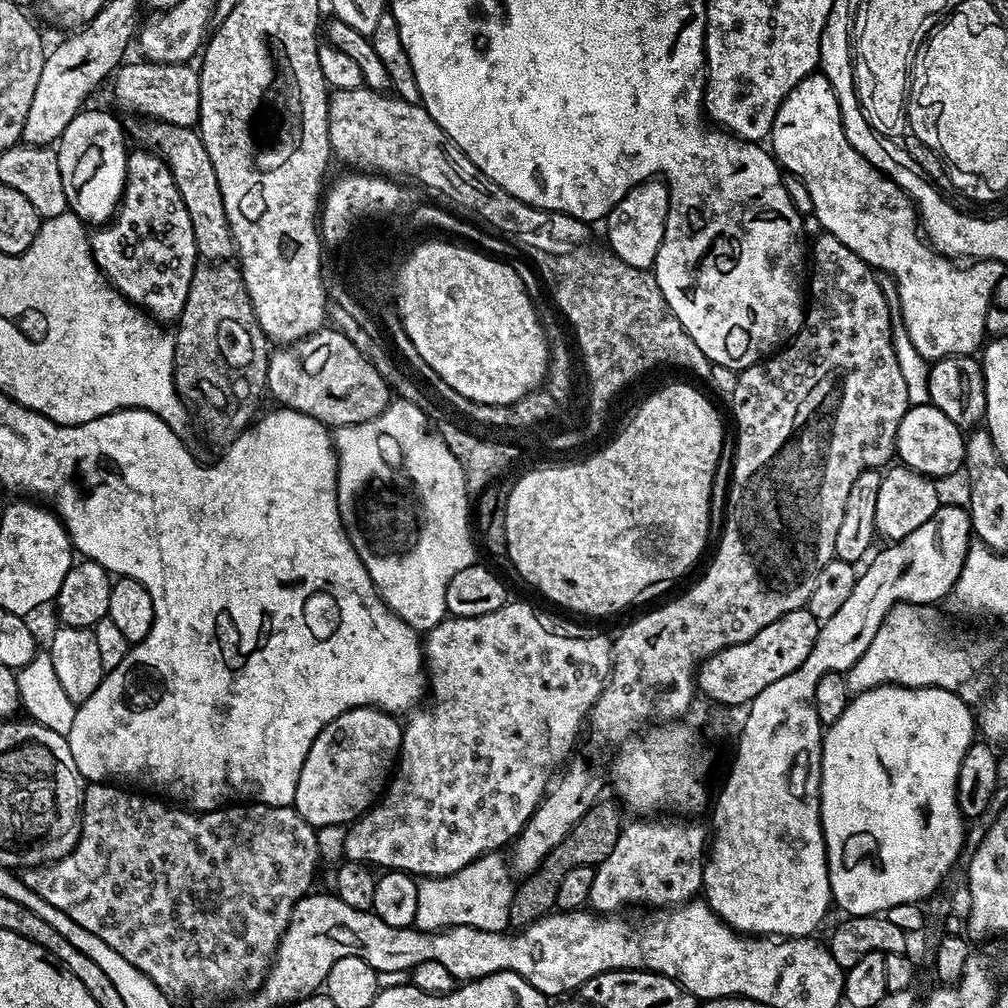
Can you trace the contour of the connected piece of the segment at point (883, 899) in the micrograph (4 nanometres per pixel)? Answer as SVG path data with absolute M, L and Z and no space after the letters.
M883 684L874 690L853 695L842 718L827 725L820 745L820 821L824 831L824 845L828 855L828 877L835 907L840 907L848 916L874 916L899 904L920 904L935 895L943 880L955 869L956 859L964 844L965 817L960 814L956 801L958 770L966 750L974 742L978 725L973 709L956 692L941 688L903 688L901 684Z

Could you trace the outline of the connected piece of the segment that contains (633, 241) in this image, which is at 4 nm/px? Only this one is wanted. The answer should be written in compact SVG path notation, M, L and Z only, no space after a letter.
M663 179L643 180L633 186L628 193L608 211L608 244L613 256L630 266L651 269L656 263L658 246L666 230L666 214L670 206L668 186Z

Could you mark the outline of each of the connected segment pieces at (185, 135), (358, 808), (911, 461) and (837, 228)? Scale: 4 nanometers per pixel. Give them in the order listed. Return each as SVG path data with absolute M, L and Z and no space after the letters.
M134 118L127 121L126 128L136 140L141 140L145 149L151 150L163 158L174 174L174 186L190 210L190 223L194 226L194 242L197 253L208 262L228 262L233 259L234 245L230 222L226 218L226 206L222 202L222 190L218 186L218 174L214 174L214 162L206 154L199 131L195 127L183 128L167 124L164 120L153 118Z
M375 706L351 708L334 718L334 722L327 724L318 734L318 738L314 738L306 754L306 762L302 762L302 774L298 774L294 805L298 815L315 829L335 824L349 825L360 819L379 801L395 769L403 733L401 721L393 713L383 712Z
M931 402L914 404L909 407L902 422L898 422L895 455L898 460L900 456L899 463L903 467L921 472L923 476L952 476L964 467L965 439L962 429L954 422L950 422L950 418L946 418L946 414L942 414L942 410L935 408Z
M817 70L811 72L806 78L802 78L802 82L798 82L798 86L794 86L794 90L790 90L790 94L786 94L786 98L782 102L782 106L778 106L778 114L774 118L774 126L770 133L770 151L776 158L776 163L780 165L784 172L794 174L798 178L802 178L802 182L806 186L806 190L810 190L810 198L814 202L812 214L818 218L823 231L827 235L838 238L838 242L843 242L845 246L850 246L850 250L854 250L854 254L858 254L858 258L862 258L867 262L873 270L885 276L891 276L896 283L896 300L900 304L900 312L898 308L899 323L906 330L906 334L910 334L910 342L914 342L914 350L918 350L918 354L922 354L922 358L926 361L941 360L947 356L970 356L979 353L982 348L982 341L986 336L984 327L984 319L988 316L989 308L993 307L994 300L992 295L996 292L996 287L1000 284L1006 272L1006 266L997 260L977 260L969 263L969 268L959 268L955 259L942 255L932 247L931 243L926 242L922 235L921 229L918 227L918 213L916 205L912 203L912 199L908 197L908 193L903 192L895 182L893 182L884 173L873 166L870 162L866 162L866 158L862 158L862 154L858 154L858 150L854 150L854 146L850 146L850 142L846 142L846 134L842 130L842 118L840 117L840 103L834 94L834 86L832 81L828 80L824 73Z

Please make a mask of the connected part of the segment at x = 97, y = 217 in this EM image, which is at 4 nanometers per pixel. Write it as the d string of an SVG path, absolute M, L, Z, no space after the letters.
M82 110L60 135L56 153L62 169L62 186L66 189L66 202L75 216L100 226L116 215L128 177L129 145L124 145L126 128L108 112Z

